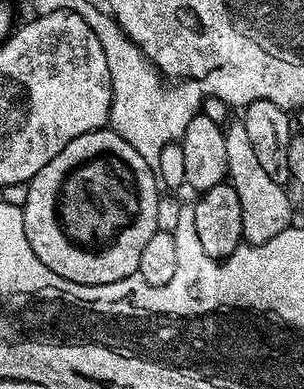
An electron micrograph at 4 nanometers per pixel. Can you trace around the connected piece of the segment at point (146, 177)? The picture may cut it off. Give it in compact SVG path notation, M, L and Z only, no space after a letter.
M101 129L82 133L82 137L74 137L74 141L70 141L70 145L66 145L66 149L62 149L62 153L58 153L58 157L46 161L46 165L42 165L42 169L38 169L36 176L28 180L26 190L28 192L24 195L24 203L22 202L24 232L30 241L30 249L34 249L38 261L42 261L42 265L46 265L46 269L50 269L54 273L58 273L58 277L62 277L66 281L74 281L78 285L110 285L114 281L122 281L139 272L142 249L146 249L150 237L154 237L154 233L158 229L159 223L156 222L162 219L162 214L158 211L158 201L162 196L162 191L158 186L158 175L153 164L147 163L142 157L142 153L136 152L134 145L125 141L117 131Z

